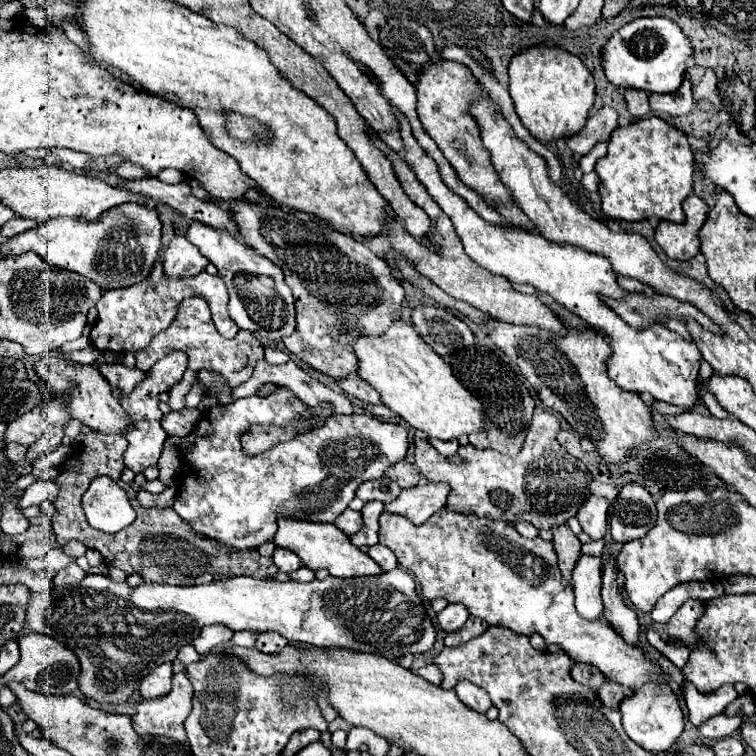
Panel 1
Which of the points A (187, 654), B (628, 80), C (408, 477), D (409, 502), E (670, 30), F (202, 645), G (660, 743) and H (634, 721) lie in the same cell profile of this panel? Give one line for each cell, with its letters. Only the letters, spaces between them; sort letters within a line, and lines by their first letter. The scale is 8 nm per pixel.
A
B E
C
D
F
G H

